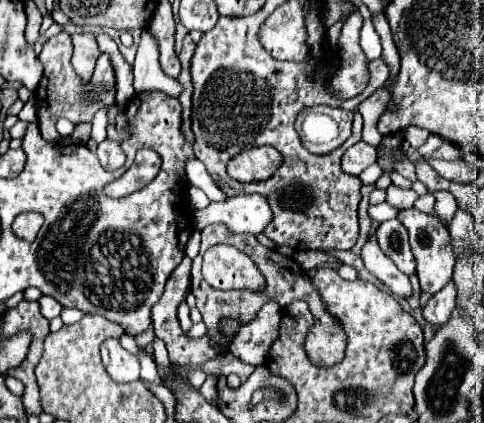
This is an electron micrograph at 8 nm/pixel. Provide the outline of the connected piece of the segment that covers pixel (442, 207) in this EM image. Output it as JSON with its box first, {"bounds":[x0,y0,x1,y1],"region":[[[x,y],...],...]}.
{"bounds":[434,191,456,221],"region":[[[436,191],[434,194],[435,197],[435,213],[438,213],[440,217],[444,217],[446,221],[452,221],[454,217],[454,211],[456,211],[456,201],[452,197],[452,193],[446,193],[446,191]]]}

